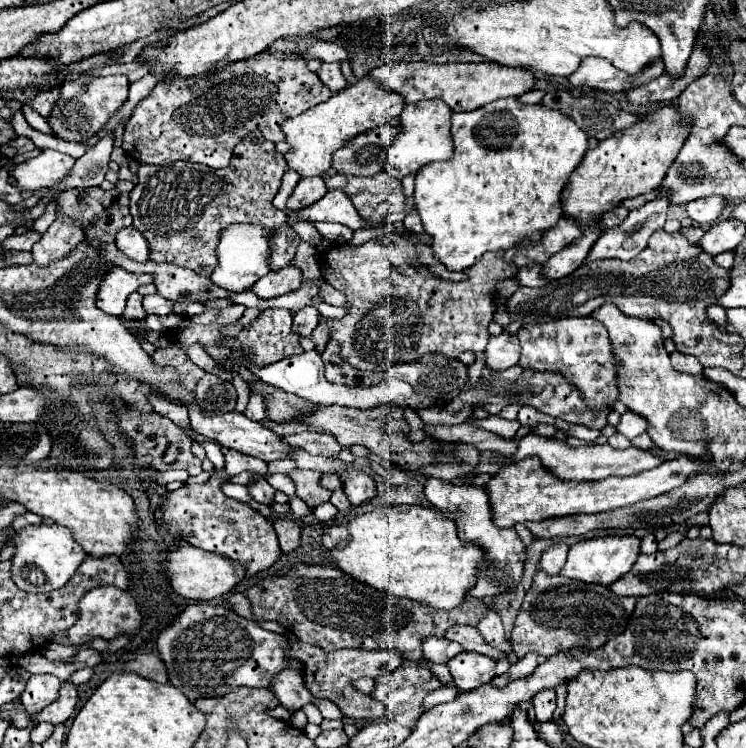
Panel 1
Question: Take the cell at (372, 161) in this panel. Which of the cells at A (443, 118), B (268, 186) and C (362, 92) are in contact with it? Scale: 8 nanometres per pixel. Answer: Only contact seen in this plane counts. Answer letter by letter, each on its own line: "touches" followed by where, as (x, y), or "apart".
A: touches (392, 141)
B: apart
C: touches (360, 133)

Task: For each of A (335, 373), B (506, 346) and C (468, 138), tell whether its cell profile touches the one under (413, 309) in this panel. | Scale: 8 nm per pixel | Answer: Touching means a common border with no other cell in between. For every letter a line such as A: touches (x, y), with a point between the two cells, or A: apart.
A: touches (345, 359)
B: touches (487, 342)
C: touches (430, 238)

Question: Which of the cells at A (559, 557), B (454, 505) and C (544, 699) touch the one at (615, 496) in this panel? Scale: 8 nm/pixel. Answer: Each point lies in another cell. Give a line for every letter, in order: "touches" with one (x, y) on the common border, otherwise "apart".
A: apart
B: touches (493, 513)
C: apart

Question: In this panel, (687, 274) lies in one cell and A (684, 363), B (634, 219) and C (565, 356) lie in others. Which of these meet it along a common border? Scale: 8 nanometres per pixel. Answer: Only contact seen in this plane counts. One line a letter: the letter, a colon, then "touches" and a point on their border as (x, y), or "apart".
A: touches (691, 355)
B: touches (628, 259)
C: touches (557, 320)

